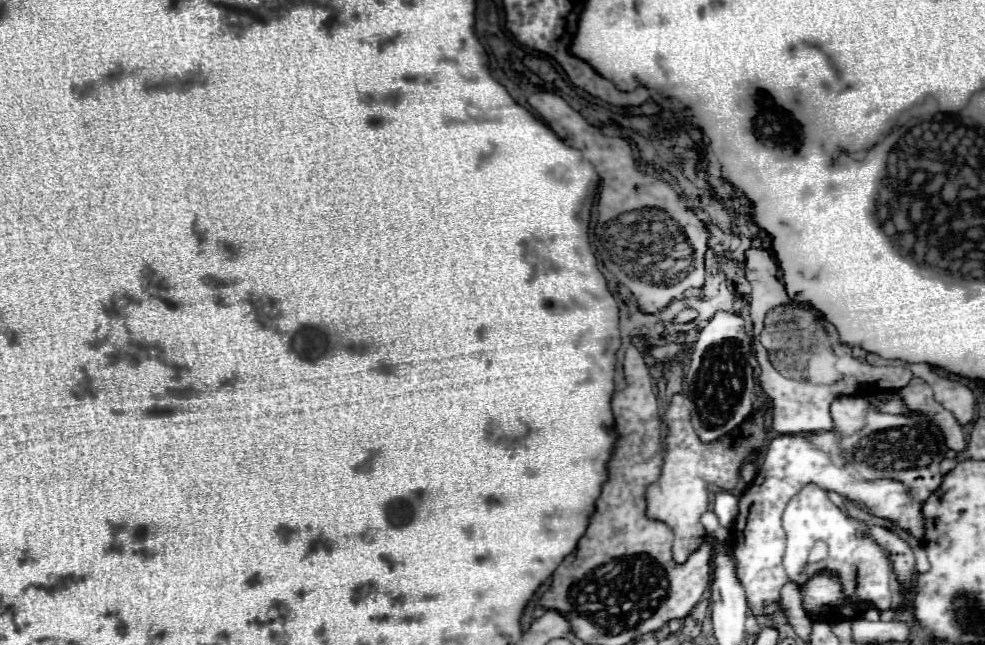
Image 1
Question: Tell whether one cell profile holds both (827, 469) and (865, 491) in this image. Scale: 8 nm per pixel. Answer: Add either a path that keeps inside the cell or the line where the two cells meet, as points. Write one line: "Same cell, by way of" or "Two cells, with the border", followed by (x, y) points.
Same cell, by way of (844, 490)

